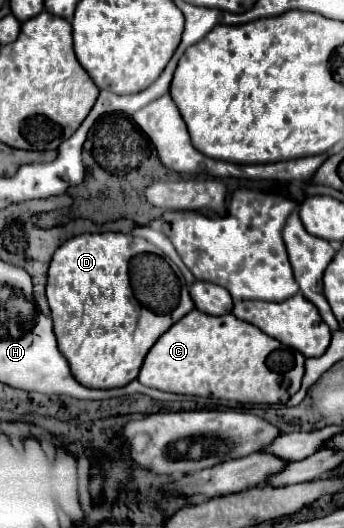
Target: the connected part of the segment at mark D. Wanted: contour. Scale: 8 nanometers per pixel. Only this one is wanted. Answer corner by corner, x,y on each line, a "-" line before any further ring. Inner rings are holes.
103,232
69,238
53,254
47,280
53,330
75,380
87,388
121,388
133,382
151,346
189,312
177,308
171,314
155,314
135,300
129,282
129,260
145,252
161,254
143,238

